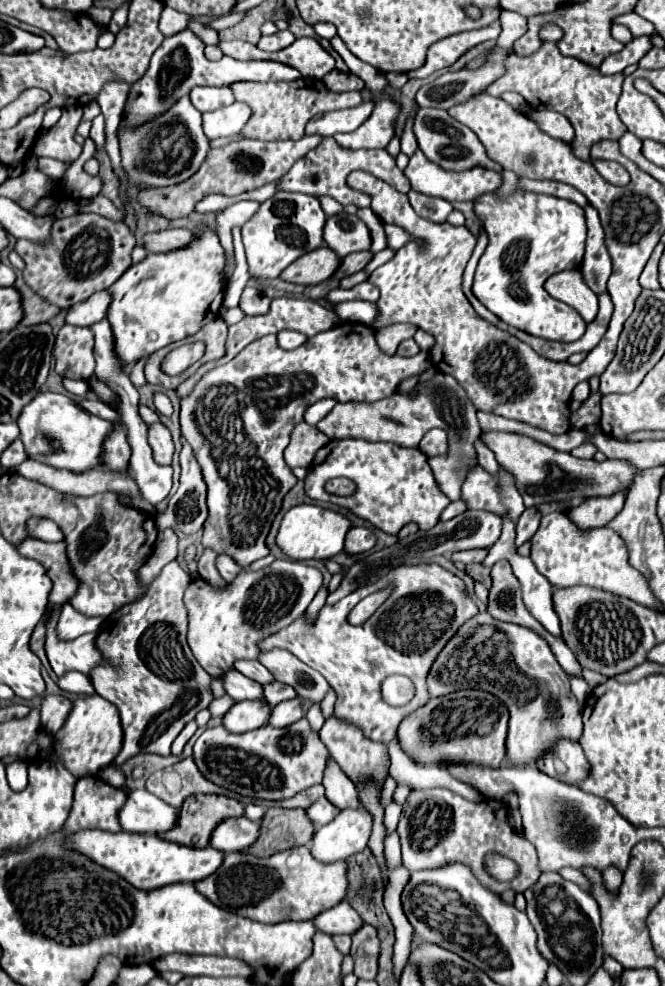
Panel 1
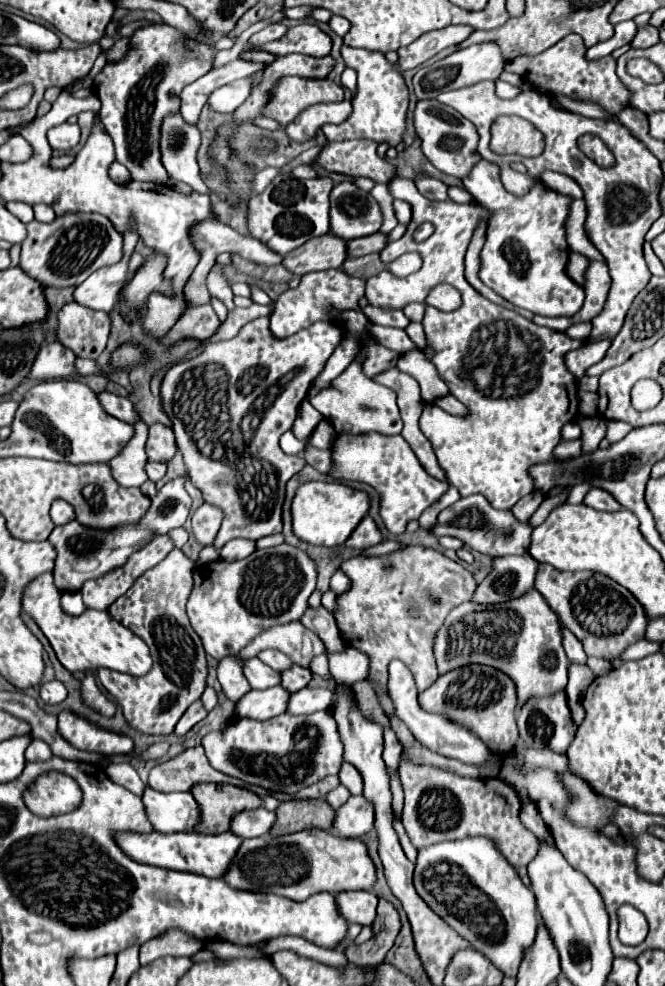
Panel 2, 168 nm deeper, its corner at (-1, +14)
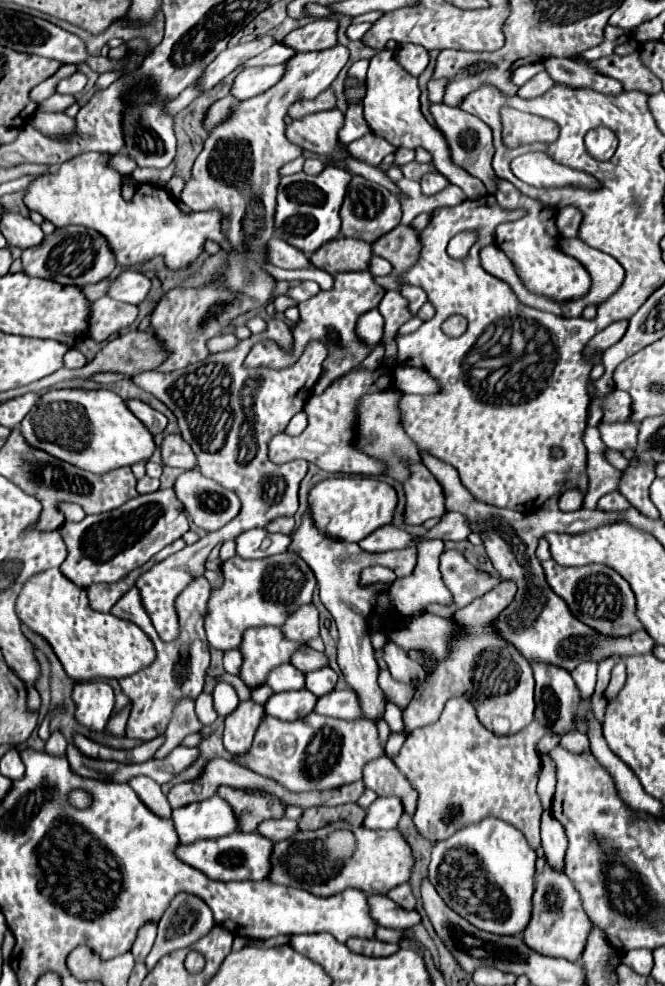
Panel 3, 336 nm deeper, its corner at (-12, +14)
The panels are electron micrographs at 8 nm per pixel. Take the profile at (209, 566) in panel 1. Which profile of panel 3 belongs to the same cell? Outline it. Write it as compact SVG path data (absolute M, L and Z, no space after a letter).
M194 470L180 476L174 490L186 512L192 516L192 522L206 532L222 528L240 512L240 500L234 492L196 474Z

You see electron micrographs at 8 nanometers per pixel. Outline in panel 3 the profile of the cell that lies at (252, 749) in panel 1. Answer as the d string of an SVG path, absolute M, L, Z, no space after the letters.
M308 714L302 720L282 722L264 716L248 756L236 756L234 762L272 778L290 792L332 790L362 778L362 766L382 754L376 726L370 720L338 720L320 714Z

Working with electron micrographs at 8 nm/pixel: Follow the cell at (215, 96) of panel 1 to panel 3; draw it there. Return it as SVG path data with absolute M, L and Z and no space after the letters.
M274 44L272 48L268 48L266 52L262 52L260 56L254 56L250 60L246 60L240 68L252 68L252 66L272 66L272 64L284 64L290 56L294 54L292 48L284 46L284 44Z

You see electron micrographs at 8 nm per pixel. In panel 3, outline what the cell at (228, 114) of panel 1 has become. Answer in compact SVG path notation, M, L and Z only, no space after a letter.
M284 64L278 66L258 66L258 68L246 68L240 72L232 84L230 94L236 100L248 100L252 96L258 96L266 92L270 86L274 86L284 74Z

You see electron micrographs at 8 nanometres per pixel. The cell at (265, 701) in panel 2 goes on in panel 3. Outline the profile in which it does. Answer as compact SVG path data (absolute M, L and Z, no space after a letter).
M290 690L272 694L264 704L266 716L274 716L280 720L298 720L312 712L316 704L316 696L308 690Z

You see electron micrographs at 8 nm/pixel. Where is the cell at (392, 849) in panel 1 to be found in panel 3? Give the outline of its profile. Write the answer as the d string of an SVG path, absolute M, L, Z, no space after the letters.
M390 734L390 740L388 740L388 744L386 744L386 754L388 754L390 760L396 758L402 742L404 742L404 736L400 736L400 734Z

